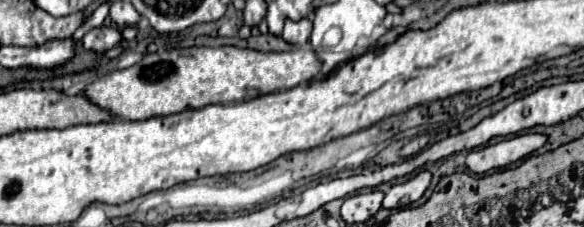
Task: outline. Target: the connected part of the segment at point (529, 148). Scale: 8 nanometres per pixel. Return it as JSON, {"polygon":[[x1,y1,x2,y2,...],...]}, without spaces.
{"polygon":[[523,134,509,140,501,140,497,144,471,150,467,154,467,168,475,174,483,174,495,168,505,168,509,164,515,164,523,158,527,158,531,152,541,148,547,142,547,136,543,134]]}

